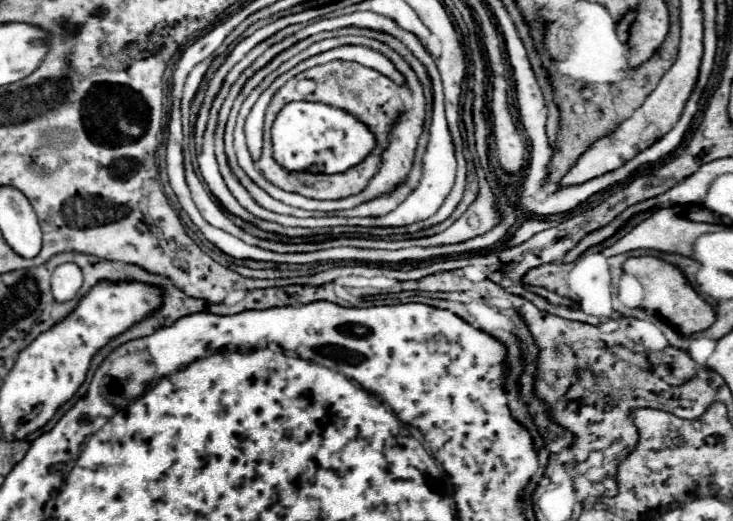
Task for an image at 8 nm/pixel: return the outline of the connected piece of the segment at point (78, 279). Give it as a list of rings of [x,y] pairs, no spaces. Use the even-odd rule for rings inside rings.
[[[63,263],[53,271],[51,289],[57,301],[69,301],[77,295],[83,283],[83,273],[75,263]]]

